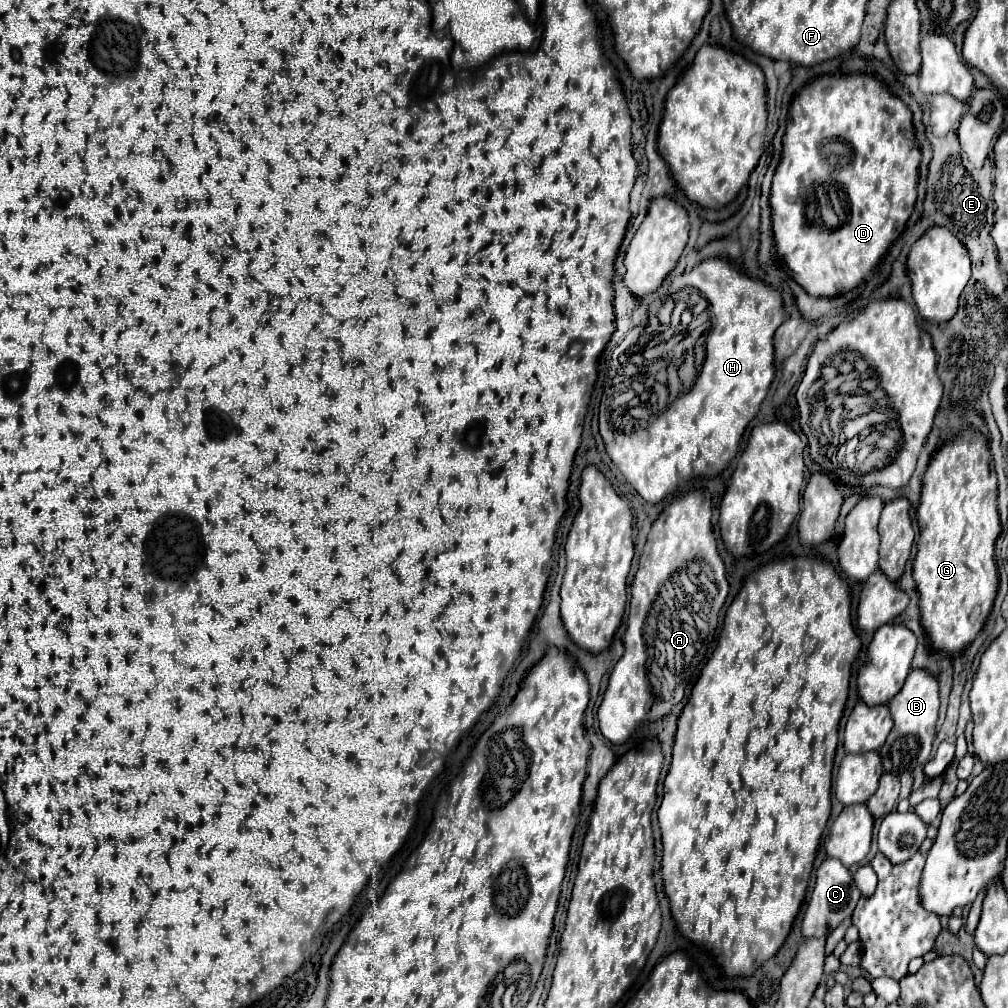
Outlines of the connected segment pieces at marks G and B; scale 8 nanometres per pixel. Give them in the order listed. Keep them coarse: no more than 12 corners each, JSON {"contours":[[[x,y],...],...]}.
{"contours":[[[963,430],[923,476],[913,578],[933,650],[983,630],[997,476]],[[911,670],[889,702],[893,730],[881,758],[901,776],[925,764],[935,738],[939,684]]]}

